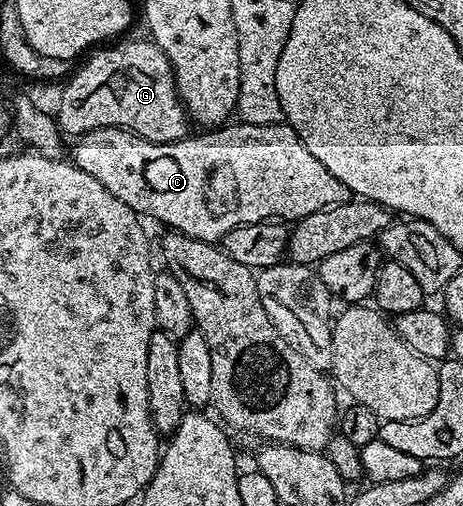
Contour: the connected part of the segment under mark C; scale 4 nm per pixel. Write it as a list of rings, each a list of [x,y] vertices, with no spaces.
[[[226,123],[220,127],[210,128],[208,131],[201,131],[198,137],[194,135],[186,136],[183,141],[172,141],[171,143],[155,143],[143,139],[139,135],[135,135],[130,129],[120,129],[119,127],[99,127],[95,131],[87,131],[80,134],[76,138],[77,141],[73,145],[73,154],[71,160],[83,171],[87,171],[87,175],[99,179],[99,183],[103,183],[103,187],[107,187],[107,191],[111,191],[111,195],[115,195],[115,199],[120,199],[123,203],[127,203],[127,207],[131,207],[131,211],[135,211],[142,218],[154,217],[157,221],[162,221],[172,232],[182,233],[184,237],[191,239],[199,239],[200,241],[220,242],[221,238],[227,235],[227,231],[231,231],[235,227],[243,227],[247,223],[263,223],[264,221],[275,221],[280,219],[285,223],[296,223],[304,219],[307,215],[315,215],[315,211],[323,211],[324,209],[333,209],[337,205],[343,205],[351,200],[349,188],[339,179],[335,179],[335,175],[331,175],[331,171],[327,171],[327,167],[323,167],[323,163],[319,163],[319,159],[315,159],[315,155],[311,155],[311,151],[307,151],[307,147],[303,147],[303,139],[299,139],[299,135],[287,123],[280,125],[247,125],[244,123]]]

